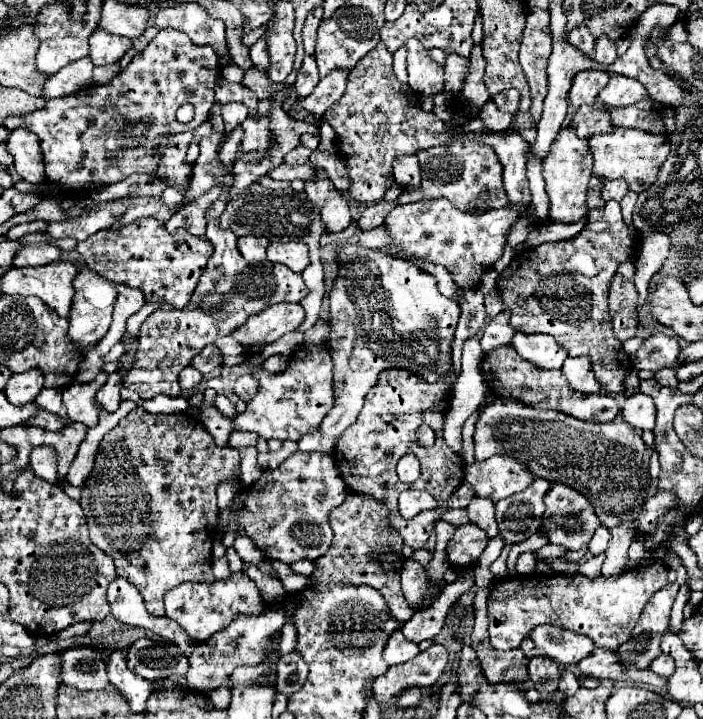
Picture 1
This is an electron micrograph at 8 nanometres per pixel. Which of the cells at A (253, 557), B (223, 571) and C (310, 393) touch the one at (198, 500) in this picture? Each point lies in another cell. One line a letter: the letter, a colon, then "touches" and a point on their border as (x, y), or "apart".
A: apart
B: touches (212, 570)
C: touches (209, 433)

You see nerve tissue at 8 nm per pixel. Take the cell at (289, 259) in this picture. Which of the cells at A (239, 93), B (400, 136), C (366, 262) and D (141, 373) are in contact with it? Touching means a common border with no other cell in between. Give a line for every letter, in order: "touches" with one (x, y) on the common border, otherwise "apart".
A: apart
B: apart
C: apart
D: touches (283, 265)

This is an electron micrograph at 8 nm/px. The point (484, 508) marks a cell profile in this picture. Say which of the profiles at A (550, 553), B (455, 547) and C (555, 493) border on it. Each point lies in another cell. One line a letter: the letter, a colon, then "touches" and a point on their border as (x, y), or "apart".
A: apart
B: touches (480, 528)
C: apart

